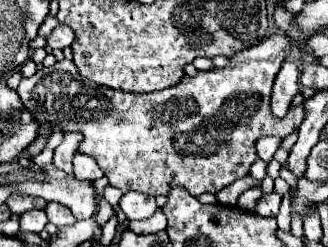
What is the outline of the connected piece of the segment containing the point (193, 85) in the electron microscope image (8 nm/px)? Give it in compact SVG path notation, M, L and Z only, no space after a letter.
M275 33L263 39L263 43L257 43L255 47L241 51L239 55L233 55L231 65L227 69L213 69L207 73L201 71L195 77L185 75L175 87L167 87L163 91L145 93L145 95L129 93L129 97L125 95L125 91L115 91L105 85L89 83L89 79L85 79L77 71L77 65L73 61L63 59L59 61L59 67L57 65L43 67L33 77L21 79L17 87L21 103L27 107L31 115L37 117L37 125L39 125L39 135L33 143L27 145L25 155L27 157L39 155L47 143L49 129L51 133L57 129L65 129L65 121L67 121L67 129L73 125L85 127L85 139L79 143L77 151L93 157L103 169L109 183L121 189L123 193L127 193L129 189L137 189L149 195L167 195L171 187L179 187L179 185L187 187L191 195L217 193L249 173L249 167L257 159L255 141L259 137L263 135L285 137L301 123L301 115L277 119L271 113L273 79L279 71L279 65L287 57L289 47L291 47L291 39L287 39L287 35Z

